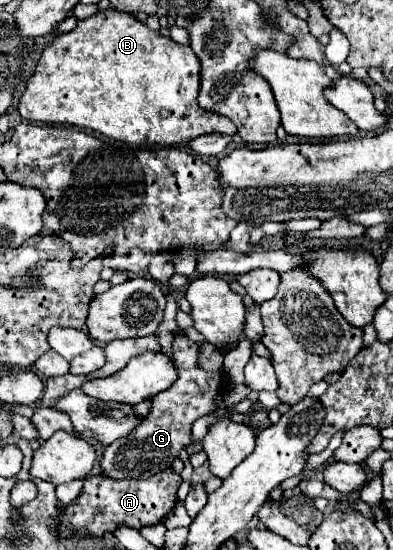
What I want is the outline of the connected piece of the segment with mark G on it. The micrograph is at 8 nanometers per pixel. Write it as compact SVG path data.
M177 335L173 339L173 359L179 369L179 377L173 383L173 387L161 391L153 399L153 407L145 421L133 431L133 435L119 439L117 443L111 443L103 455L101 467L103 473L117 479L147 479L149 475L155 475L157 471L163 471L165 467L171 467L173 459L179 455L183 447L189 445L191 433L185 433L191 429L193 421L211 413L215 409L213 397L223 389L223 373L207 373L197 367L197 343L191 341L187 335Z

